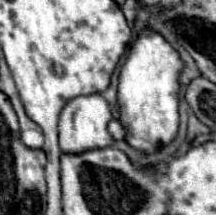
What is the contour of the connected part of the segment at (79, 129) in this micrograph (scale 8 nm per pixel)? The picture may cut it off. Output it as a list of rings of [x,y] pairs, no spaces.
[[[88,94],[72,98],[60,112],[60,124],[58,124],[58,138],[60,138],[60,150],[64,154],[82,154],[88,150],[98,150],[112,146],[116,140],[108,132],[108,122],[112,120],[112,112],[108,102],[100,94]]]

